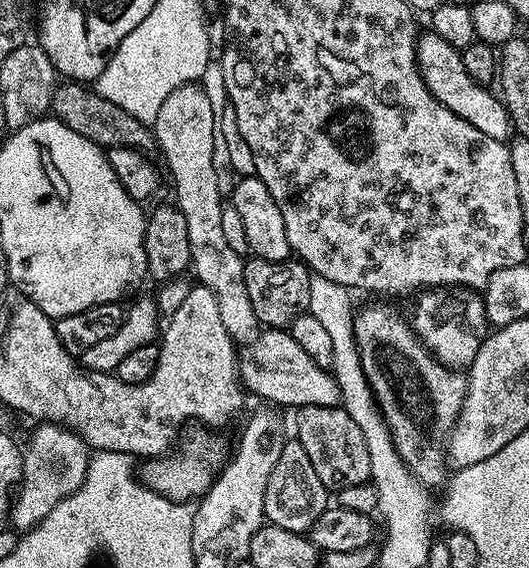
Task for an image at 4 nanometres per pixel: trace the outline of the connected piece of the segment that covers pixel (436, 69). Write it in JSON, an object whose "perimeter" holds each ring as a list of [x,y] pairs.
{"perimeter":[[[431,30],[422,31],[417,38],[417,65],[429,93],[439,102],[443,102],[443,106],[459,114],[459,118],[478,126],[510,123],[509,112],[505,109],[500,95],[486,85],[475,82],[471,74],[467,74],[467,66],[463,66],[461,49],[451,46],[447,38],[439,38],[439,34]]]}

